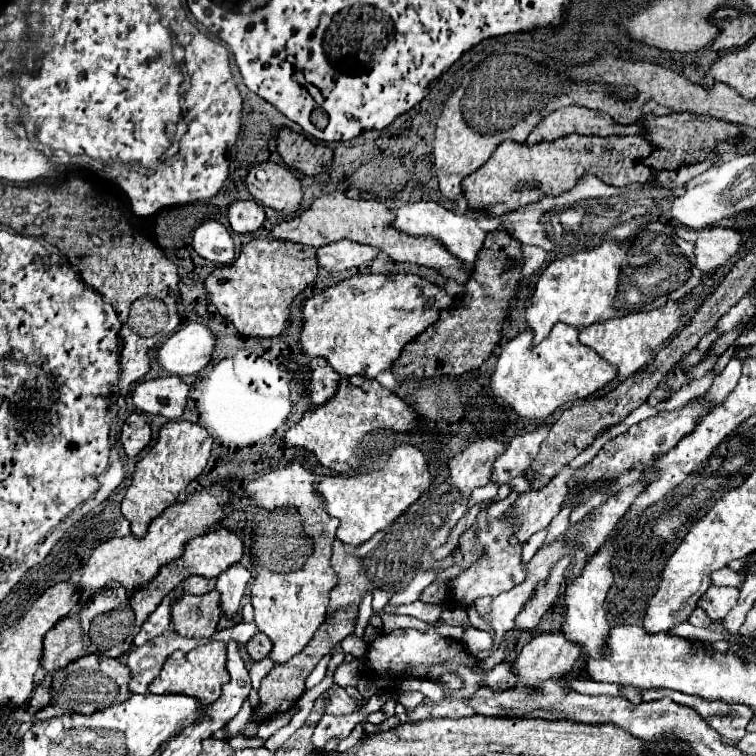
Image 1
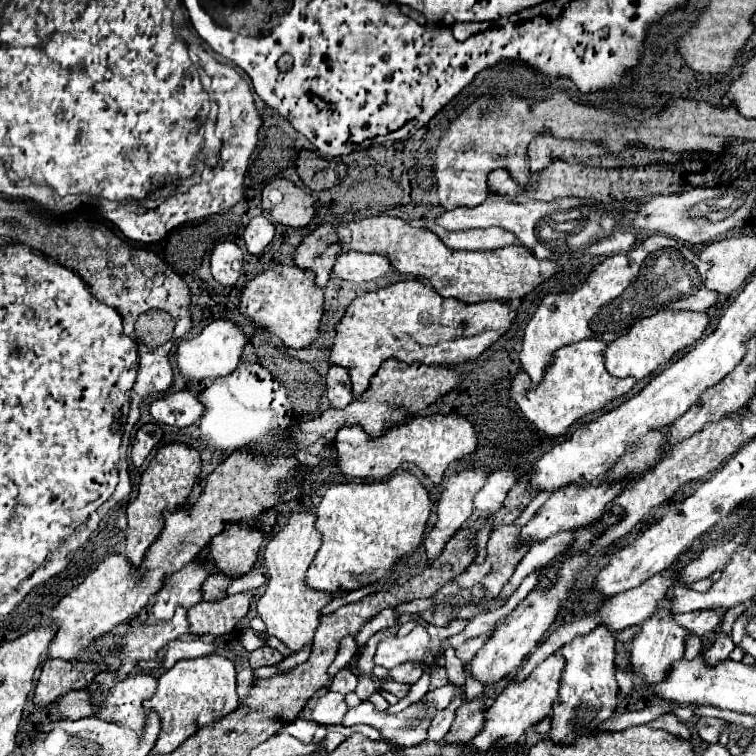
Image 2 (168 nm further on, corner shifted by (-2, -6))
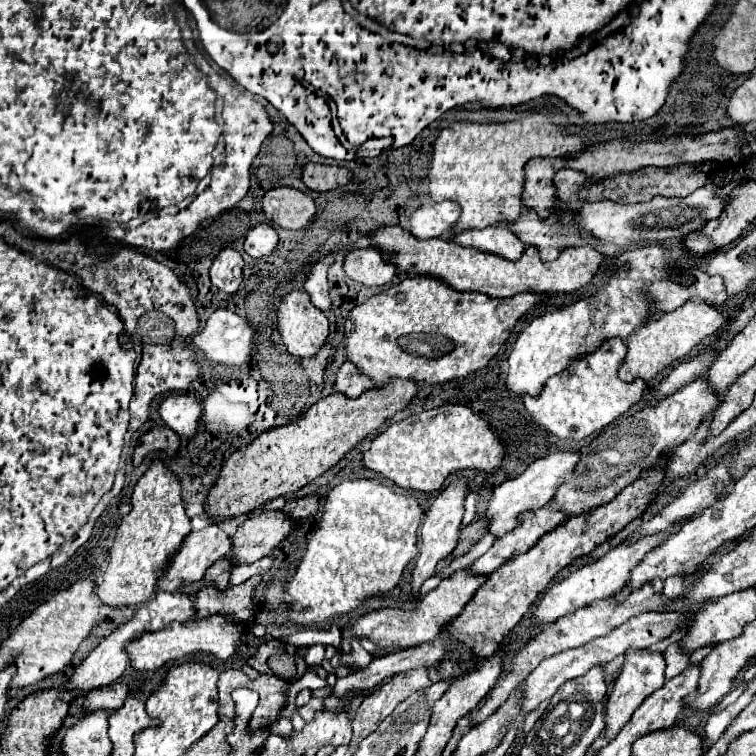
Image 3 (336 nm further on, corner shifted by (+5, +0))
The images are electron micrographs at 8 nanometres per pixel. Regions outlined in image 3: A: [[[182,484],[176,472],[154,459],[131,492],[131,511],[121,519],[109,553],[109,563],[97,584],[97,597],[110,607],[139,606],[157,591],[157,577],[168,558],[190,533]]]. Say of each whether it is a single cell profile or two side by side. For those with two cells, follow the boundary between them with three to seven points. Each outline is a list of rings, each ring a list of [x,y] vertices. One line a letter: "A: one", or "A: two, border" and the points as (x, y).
A: one

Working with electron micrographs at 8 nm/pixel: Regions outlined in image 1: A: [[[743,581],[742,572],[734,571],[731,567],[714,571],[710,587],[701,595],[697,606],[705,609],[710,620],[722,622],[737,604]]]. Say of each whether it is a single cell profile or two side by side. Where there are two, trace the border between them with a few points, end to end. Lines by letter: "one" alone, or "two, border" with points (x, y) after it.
A: two, border (710, 586), (731, 585), (739, 588)

